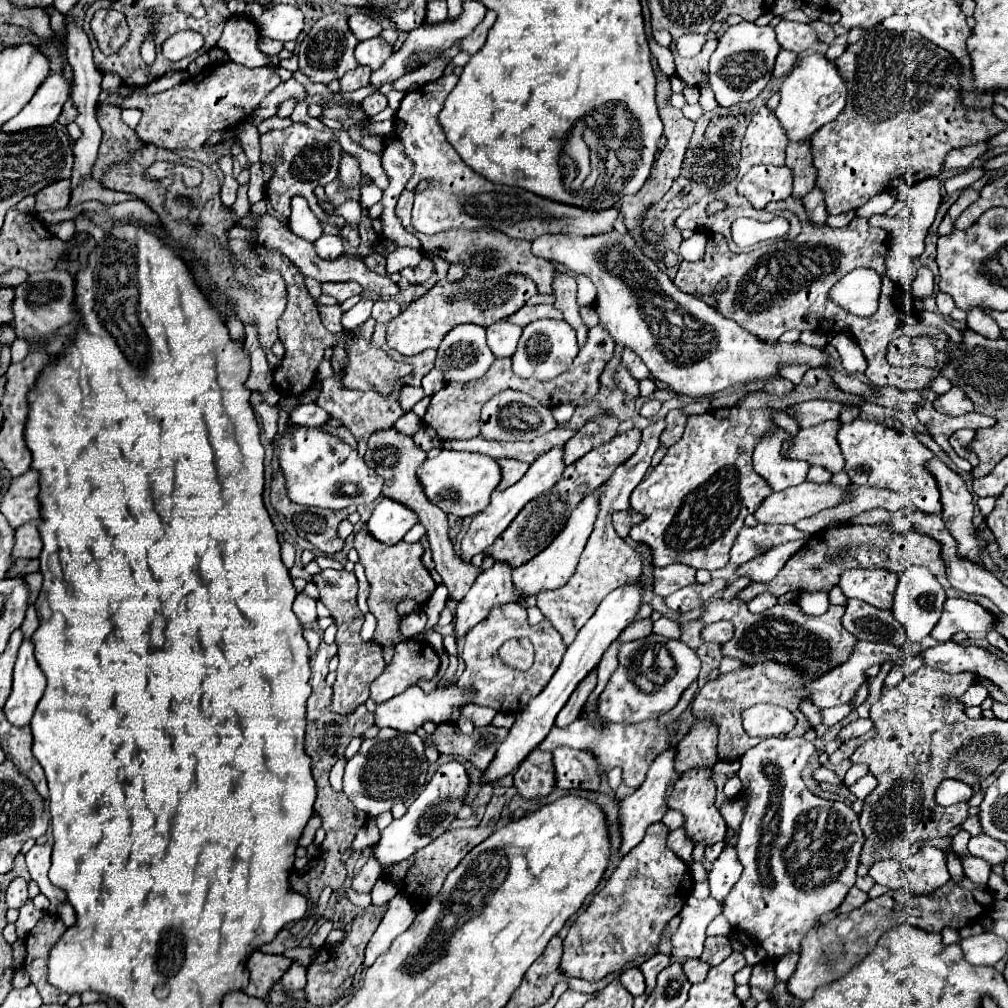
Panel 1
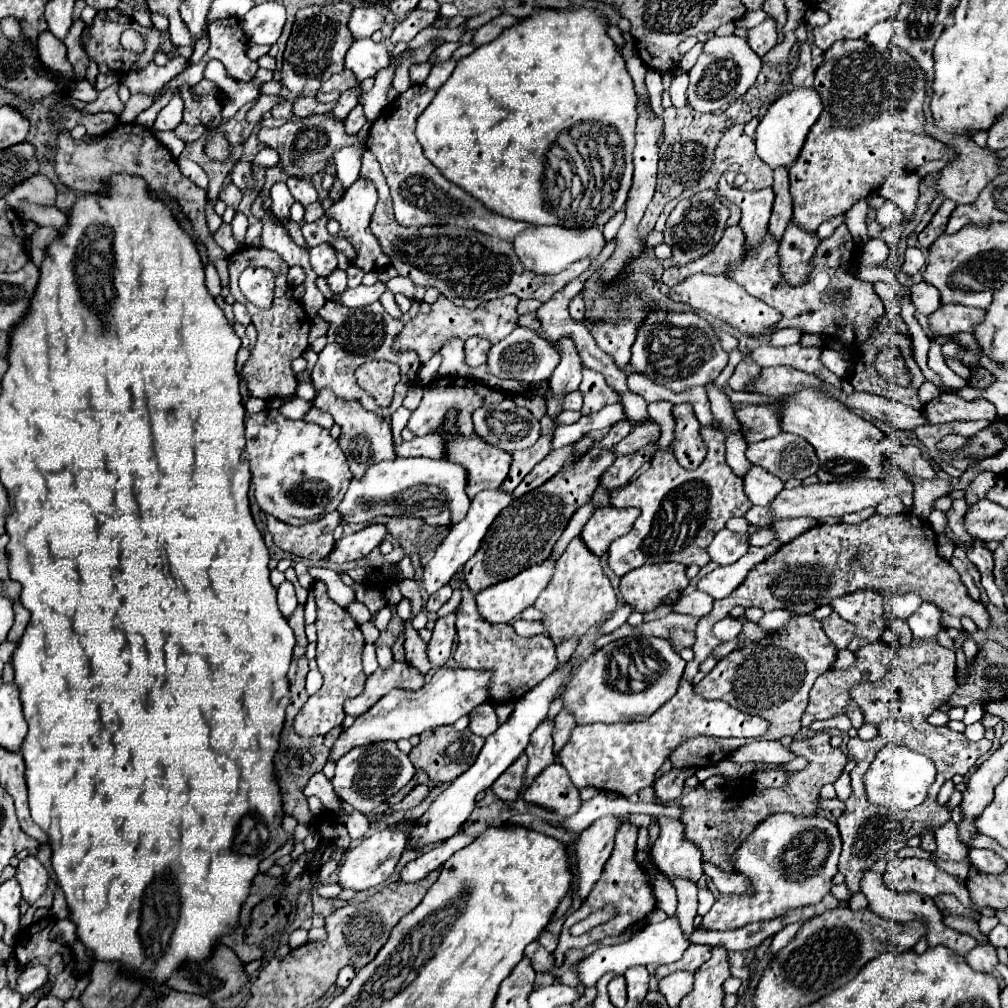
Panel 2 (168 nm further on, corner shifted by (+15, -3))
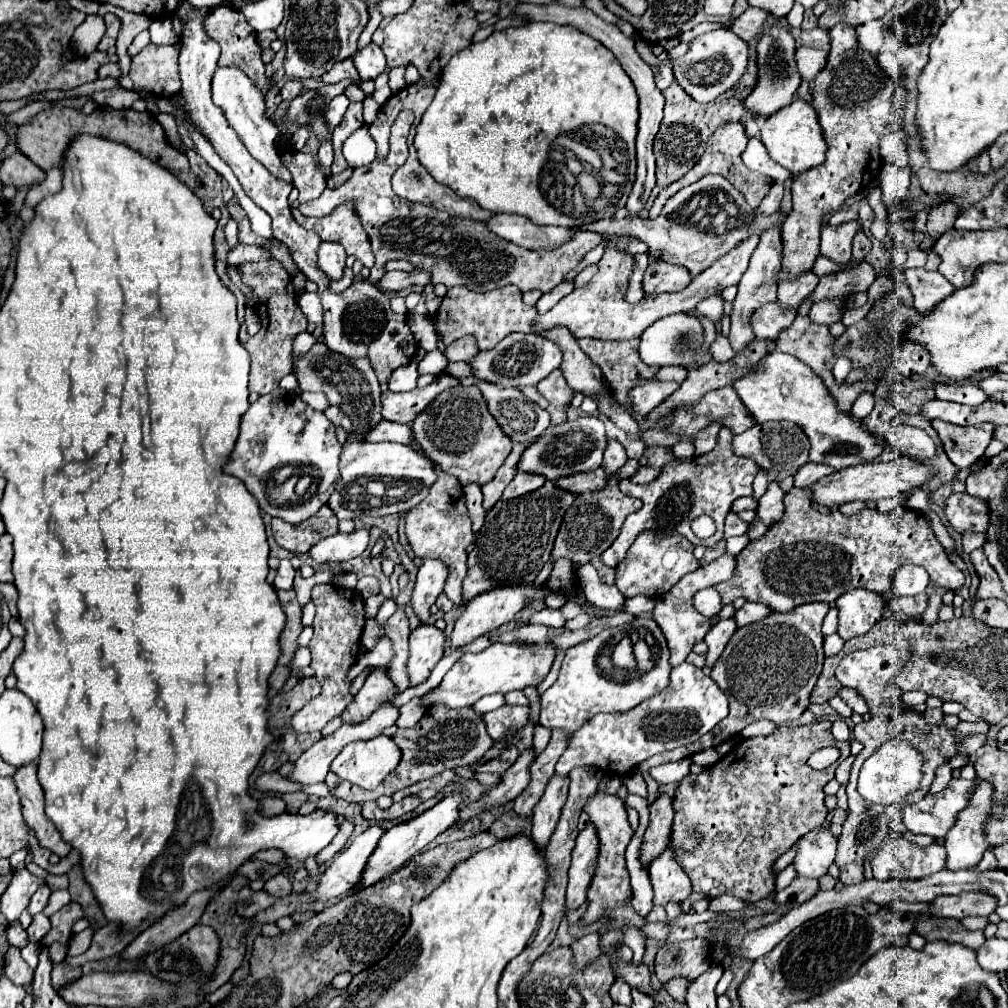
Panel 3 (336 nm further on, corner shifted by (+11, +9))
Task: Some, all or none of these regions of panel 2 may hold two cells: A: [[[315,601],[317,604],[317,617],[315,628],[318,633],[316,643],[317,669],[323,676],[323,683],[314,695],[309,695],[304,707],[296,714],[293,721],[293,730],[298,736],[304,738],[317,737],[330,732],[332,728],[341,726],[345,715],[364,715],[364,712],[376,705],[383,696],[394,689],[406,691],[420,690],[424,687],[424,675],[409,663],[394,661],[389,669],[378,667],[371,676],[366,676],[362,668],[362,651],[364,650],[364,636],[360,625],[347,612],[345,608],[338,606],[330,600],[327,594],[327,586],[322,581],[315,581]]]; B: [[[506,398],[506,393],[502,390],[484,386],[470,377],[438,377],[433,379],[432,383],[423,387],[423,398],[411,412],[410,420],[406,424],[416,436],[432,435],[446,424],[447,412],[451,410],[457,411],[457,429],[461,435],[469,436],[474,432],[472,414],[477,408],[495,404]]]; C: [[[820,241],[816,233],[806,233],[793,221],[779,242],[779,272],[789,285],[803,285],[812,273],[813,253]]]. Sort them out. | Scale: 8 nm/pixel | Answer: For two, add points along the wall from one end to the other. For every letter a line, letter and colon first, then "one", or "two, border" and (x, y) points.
A: two, border (367, 677), (361, 692), (343, 703), (342, 709), (345, 714)
B: one
C: one

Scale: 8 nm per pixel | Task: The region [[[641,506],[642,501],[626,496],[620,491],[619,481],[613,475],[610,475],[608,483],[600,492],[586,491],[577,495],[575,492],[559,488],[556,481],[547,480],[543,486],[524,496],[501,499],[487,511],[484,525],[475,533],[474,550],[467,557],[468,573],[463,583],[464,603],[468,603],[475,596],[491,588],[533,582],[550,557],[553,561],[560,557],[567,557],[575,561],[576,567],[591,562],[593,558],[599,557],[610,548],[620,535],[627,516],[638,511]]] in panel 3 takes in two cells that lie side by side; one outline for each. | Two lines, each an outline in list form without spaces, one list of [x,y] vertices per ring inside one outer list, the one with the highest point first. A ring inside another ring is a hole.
[[[610,475],[608,483],[600,492],[583,492],[577,495],[575,504],[572,504],[564,515],[563,524],[560,525],[551,557],[553,561],[560,557],[567,557],[575,561],[576,567],[580,567],[593,558],[599,557],[616,538],[627,516],[638,511],[642,506],[642,501],[626,496],[619,488],[617,477]]]
[[[547,480],[543,486],[524,496],[501,499],[487,511],[484,525],[475,533],[474,550],[467,557],[464,603],[491,588],[533,582],[551,557],[564,515],[575,504],[576,498],[577,493],[559,488],[554,480]]]

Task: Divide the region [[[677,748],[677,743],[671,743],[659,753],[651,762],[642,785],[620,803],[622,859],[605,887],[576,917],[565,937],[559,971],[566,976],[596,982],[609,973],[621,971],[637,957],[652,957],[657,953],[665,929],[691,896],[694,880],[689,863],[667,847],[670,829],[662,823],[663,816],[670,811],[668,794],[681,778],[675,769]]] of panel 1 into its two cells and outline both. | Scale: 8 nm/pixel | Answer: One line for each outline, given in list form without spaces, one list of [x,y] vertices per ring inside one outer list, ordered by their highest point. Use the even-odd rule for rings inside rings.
[[[671,743],[669,748],[659,753],[651,762],[642,785],[636,788],[633,795],[625,797],[620,803],[620,824],[623,841],[620,846],[620,854],[622,856],[627,855],[631,849],[639,845],[650,825],[662,822],[663,816],[670,811],[667,805],[668,794],[671,794],[672,786],[675,786],[675,782],[681,778],[681,774],[675,769],[677,748],[677,743]]]
[[[653,823],[641,843],[622,856],[605,887],[595,894],[585,911],[576,917],[571,925],[564,940],[564,950],[559,963],[559,971],[562,974],[596,982],[607,977],[609,973],[621,971],[629,961],[637,957],[652,957],[657,953],[657,945],[665,935],[665,929],[681,912],[694,887],[689,863],[683,862],[678,854],[667,847],[669,833],[670,829],[664,823]]]

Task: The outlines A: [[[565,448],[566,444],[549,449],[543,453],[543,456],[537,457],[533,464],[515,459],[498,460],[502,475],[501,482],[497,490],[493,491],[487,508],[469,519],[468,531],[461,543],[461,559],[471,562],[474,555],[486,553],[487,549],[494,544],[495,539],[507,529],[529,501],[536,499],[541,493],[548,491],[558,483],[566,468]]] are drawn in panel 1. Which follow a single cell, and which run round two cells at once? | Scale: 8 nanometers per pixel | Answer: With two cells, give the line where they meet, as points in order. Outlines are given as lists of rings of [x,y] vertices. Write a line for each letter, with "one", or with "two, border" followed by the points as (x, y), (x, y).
A: two, border (530, 464), (528, 469), (513, 484), (503, 490), (497, 490)

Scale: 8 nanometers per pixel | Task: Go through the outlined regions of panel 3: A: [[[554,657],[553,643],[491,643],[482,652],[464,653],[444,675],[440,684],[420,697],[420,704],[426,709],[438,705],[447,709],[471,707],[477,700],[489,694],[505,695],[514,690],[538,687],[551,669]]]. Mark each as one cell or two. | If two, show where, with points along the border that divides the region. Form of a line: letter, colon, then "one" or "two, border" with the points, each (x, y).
A: one

